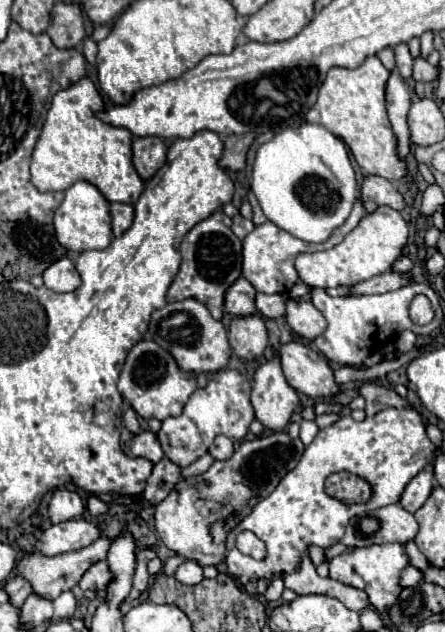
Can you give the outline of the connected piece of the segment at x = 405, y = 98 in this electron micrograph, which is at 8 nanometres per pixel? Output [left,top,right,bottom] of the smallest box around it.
[386,70,412,160]

